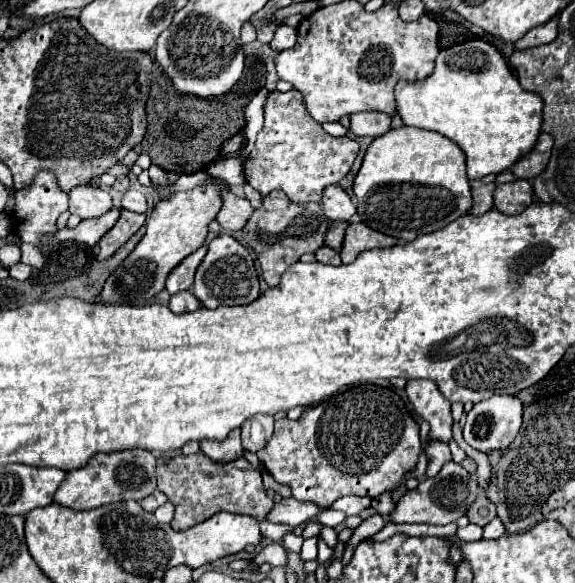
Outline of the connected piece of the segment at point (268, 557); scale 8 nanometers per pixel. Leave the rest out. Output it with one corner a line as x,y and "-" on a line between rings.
271,543
271,545
267,545
265,549
261,549
259,551
259,555
253,559
253,563
255,565
261,565
261,563
271,563
273,567
281,567
281,565
285,565
285,549
283,549
283,545
279,545
279,543

